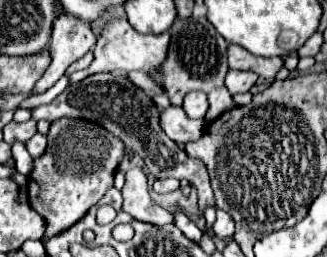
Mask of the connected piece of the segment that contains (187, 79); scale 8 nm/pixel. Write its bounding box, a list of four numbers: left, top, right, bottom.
[161,17,237,123]

